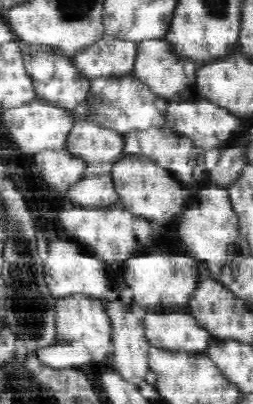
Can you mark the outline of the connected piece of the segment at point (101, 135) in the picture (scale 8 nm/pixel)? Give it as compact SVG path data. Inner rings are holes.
M88 120L75 121L66 144L67 151L86 160L86 164L115 163L120 156L125 156L123 134L99 127Z

